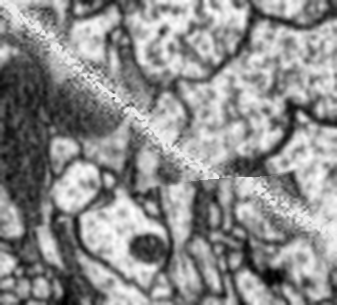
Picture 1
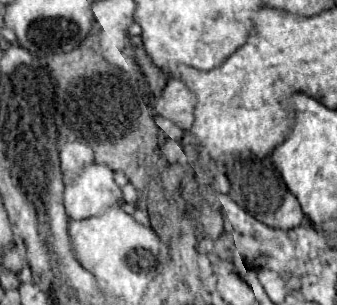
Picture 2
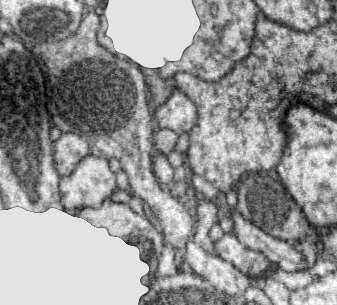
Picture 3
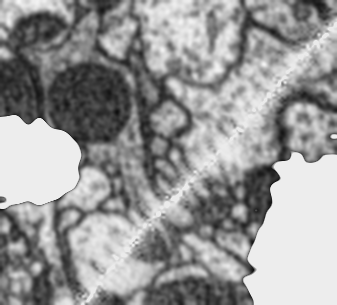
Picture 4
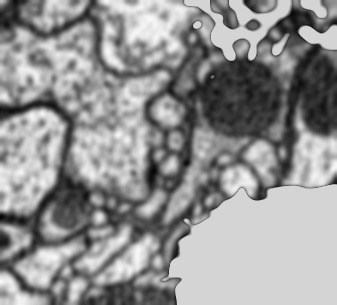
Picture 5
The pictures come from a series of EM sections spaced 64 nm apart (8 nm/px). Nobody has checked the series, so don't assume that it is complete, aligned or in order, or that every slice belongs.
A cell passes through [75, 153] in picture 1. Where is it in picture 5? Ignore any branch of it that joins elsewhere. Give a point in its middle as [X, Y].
[260, 155]

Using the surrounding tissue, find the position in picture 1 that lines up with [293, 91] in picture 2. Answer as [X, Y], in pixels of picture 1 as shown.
[281, 101]

